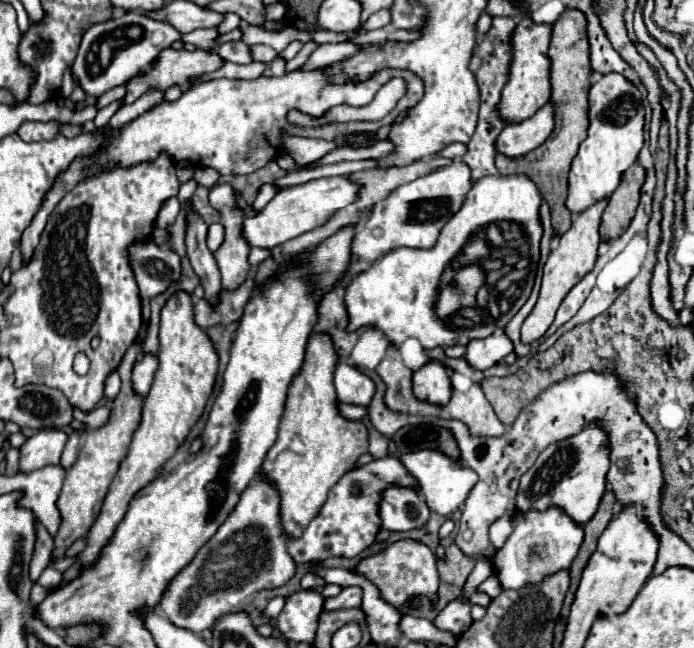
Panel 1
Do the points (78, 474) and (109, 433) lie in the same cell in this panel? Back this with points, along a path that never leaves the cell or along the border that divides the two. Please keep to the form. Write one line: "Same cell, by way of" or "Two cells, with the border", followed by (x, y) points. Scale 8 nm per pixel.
Same cell, by way of (100, 460)

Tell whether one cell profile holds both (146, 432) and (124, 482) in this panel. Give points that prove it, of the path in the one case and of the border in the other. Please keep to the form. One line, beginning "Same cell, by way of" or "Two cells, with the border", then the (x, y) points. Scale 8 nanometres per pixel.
Same cell, by way of (134, 457)

